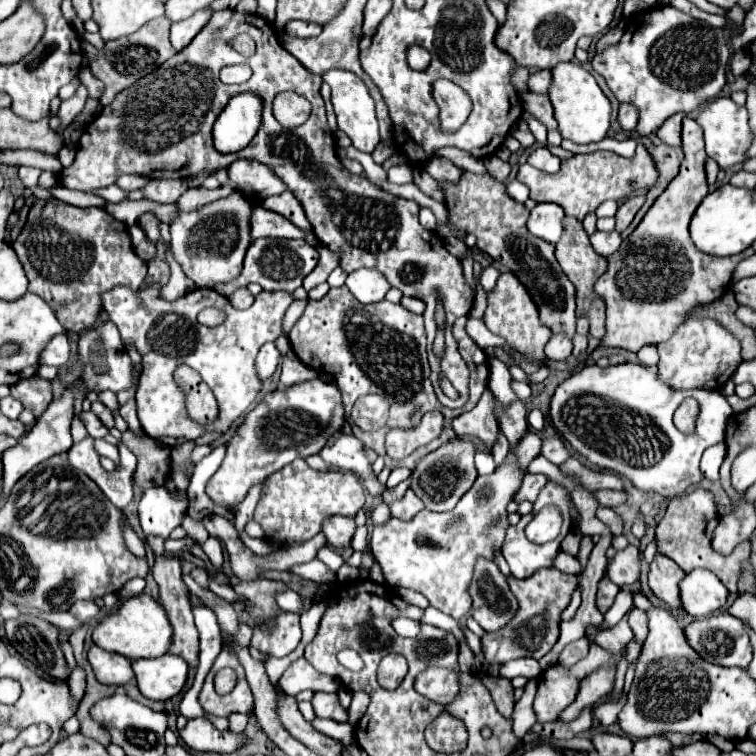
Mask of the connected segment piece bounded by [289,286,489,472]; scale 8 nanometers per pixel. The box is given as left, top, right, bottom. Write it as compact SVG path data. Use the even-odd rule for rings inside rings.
M347 286L331 288L325 298L321 300L309 300L305 306L305 312L295 322L293 330L289 332L291 348L295 356L307 364L309 368L331 374L333 380L339 384L339 390L343 394L343 406L345 406L345 420L353 428L353 436L357 436L365 446L371 446L379 456L385 456L385 434L391 428L399 428L399 420L407 420L411 410L441 410L445 416L445 430L443 436L429 444L427 448L421 448L417 454L405 458L405 460L391 460L385 456L387 468L405 466L411 472L417 466L419 454L433 452L443 442L449 442L457 434L451 430L451 420L463 414L465 410L471 410L483 390L487 388L489 378L489 360L487 354L467 336L467 366L469 366L469 400L465 408L451 410L439 404L431 380L429 380L429 362L427 362L427 350L425 350L425 328L423 328L423 316L417 316L403 308L401 304L393 304L389 300L381 300L375 304L361 304ZM361 396L381 396L389 404L389 416L385 426L381 426L375 432L361 430L353 418L351 408L357 398Z

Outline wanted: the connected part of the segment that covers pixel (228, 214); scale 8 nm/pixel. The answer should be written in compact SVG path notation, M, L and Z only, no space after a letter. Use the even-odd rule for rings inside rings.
M233 192L231 196L193 212L179 212L179 218L169 228L171 252L185 276L191 278L197 288L213 288L215 284L239 276L243 256L249 248L249 216L251 202L241 192Z

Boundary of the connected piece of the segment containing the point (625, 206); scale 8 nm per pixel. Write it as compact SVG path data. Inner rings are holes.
M631 196L619 206L619 210L615 214L615 230L617 232L623 232L631 224L631 220L635 218L635 214L643 206L643 202L645 202L645 196Z

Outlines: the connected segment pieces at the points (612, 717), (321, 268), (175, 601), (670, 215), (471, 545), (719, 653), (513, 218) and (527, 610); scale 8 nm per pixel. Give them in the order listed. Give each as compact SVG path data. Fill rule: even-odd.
M625 696L619 700L619 702L607 702L607 704L599 704L595 708L595 716L601 720L603 726L611 726L615 720L617 720L617 714L619 710L623 708L625 704Z
M321 246L321 248L319 248L319 262L317 262L315 270L303 280L303 288L305 288L305 290L311 290L311 288L315 288L317 284L325 282L327 276L329 276L337 266L339 266L339 254L333 252L333 250L327 250L325 246Z
M147 536L147 544L153 548L157 560L155 560L155 566L153 566L153 576L159 584L159 604L163 606L167 618L169 618L169 624L173 628L173 644L169 648L169 654L177 654L181 656L185 662L189 662L189 670L195 670L199 660L199 632L195 628L195 622L193 622L193 614L191 614L191 604L189 604L189 592L187 592L187 586L185 582L181 580L181 562L179 560L167 560L161 556L163 552L163 538L157 538L157 536Z
M691 116L683 118L683 152L685 152L685 158L681 162L679 174L671 180L665 192L653 202L653 206L647 210L647 214L637 224L637 228L621 242L619 250L615 250L615 254L607 258L607 270L595 282L595 294L599 294L607 306L607 322L605 322L607 332L601 338L599 347L623 348L629 352L639 352L647 344L665 342L667 338L671 338L677 326L685 320L691 308L695 308L697 304L709 304L721 298L731 282L731 274L737 262L755 254L753 248L747 248L741 254L735 254L729 258L715 258L697 250L697 246L693 244L689 236L689 220L707 194L707 178L705 178L707 154L703 148L703 128Z
M509 452L495 474L475 480L473 488L459 500L453 512L439 514L423 510L413 520L391 517L384 526L375 527L370 547L383 568L385 582L397 588L413 588L421 592L433 608L461 620L471 606L467 586L471 582L475 556L493 560L493 550L501 548L509 528L505 506L519 490L523 474L513 452Z
M717 612L711 618L695 620L683 628L687 634L687 644L705 660L717 666L737 666L737 668L747 668L753 656L749 636L743 630L743 624L739 618L727 614L727 612Z
M465 172L461 182L445 192L445 204L449 206L447 210L453 226L467 234L475 234L477 248L507 266L527 286L539 308L541 322L551 328L553 334L565 332L565 320L575 320L575 288L555 260L555 246L535 238L527 230L525 222L529 218L529 210L505 192L505 184L493 180L487 172Z
M541 568L527 580L507 576L507 584L517 598L519 608L515 612L515 618L511 618L511 622L503 626L503 630L495 634L485 632L481 636L481 650L485 660L489 664L505 664L509 660L523 656L541 660L559 638L559 616L569 606L571 594L577 588L577 580L579 580L577 576L559 572L555 568Z

